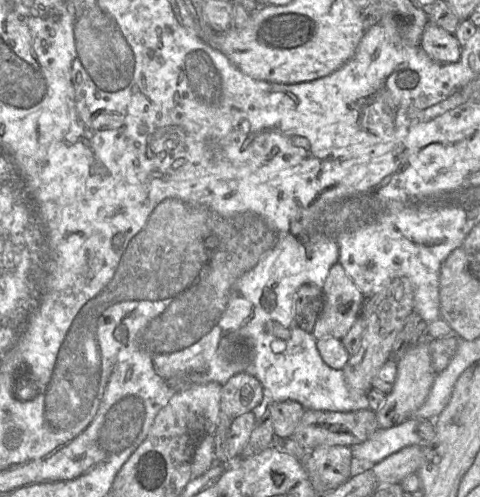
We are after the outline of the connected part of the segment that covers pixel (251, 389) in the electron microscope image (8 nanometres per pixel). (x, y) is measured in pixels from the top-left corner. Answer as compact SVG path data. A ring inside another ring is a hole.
M245 372L232 376L222 385L220 409L223 417L214 434L216 461L219 464L227 464L225 441L233 419L252 412L265 397L265 390L258 379Z

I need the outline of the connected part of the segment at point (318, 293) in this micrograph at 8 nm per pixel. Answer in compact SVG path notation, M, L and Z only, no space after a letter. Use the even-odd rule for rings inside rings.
M306 283L297 289L294 297L294 319L302 330L312 333L323 302L322 290L314 284Z

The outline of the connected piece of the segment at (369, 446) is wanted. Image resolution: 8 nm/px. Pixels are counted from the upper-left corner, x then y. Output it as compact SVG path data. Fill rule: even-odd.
M412 416L397 426L378 428L369 439L353 446L352 476L360 474L404 447L424 446L425 442L417 433L417 425L418 420Z

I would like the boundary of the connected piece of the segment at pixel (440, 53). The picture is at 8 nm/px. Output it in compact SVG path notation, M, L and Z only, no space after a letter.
M429 21L425 26L421 47L430 58L440 63L460 60L462 46L452 33Z

